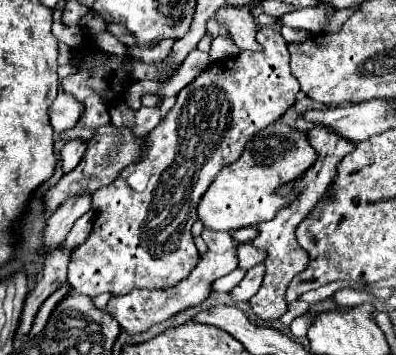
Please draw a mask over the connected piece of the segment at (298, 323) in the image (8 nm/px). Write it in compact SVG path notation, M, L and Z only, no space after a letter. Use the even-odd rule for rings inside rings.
M300 315L296 317L290 324L290 330L294 337L302 337L307 334L307 330L310 327L310 321L314 321L314 315Z

